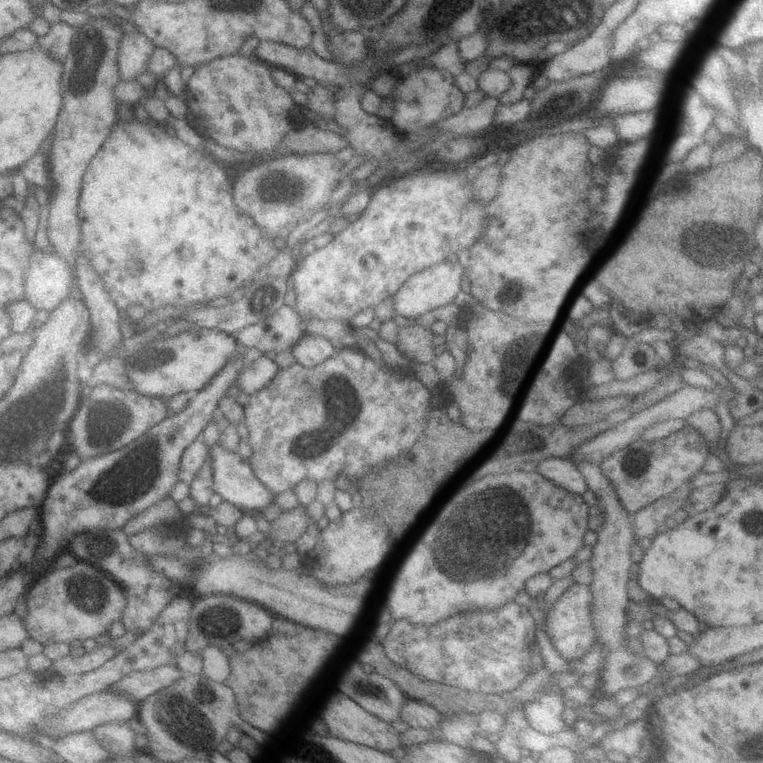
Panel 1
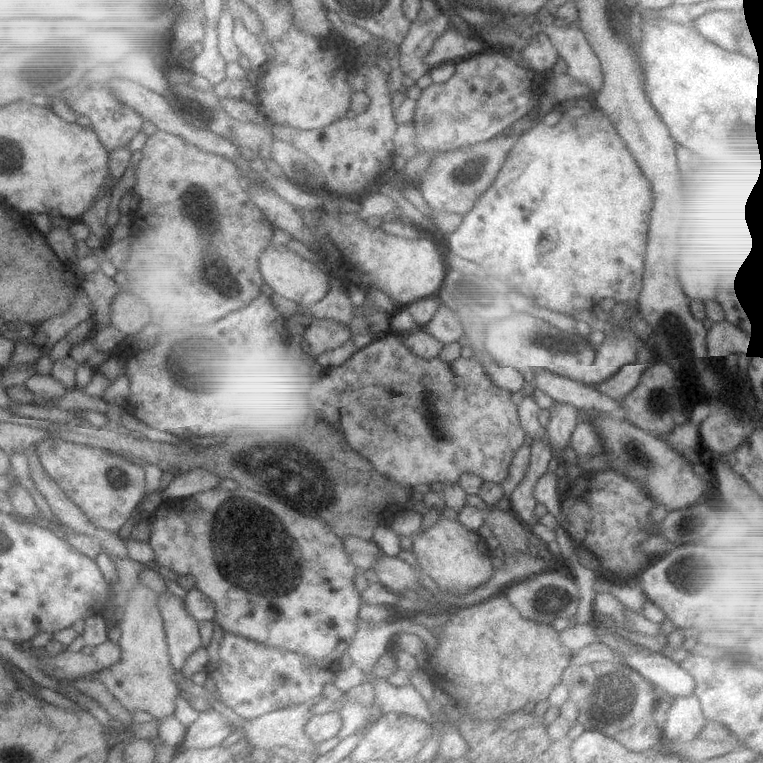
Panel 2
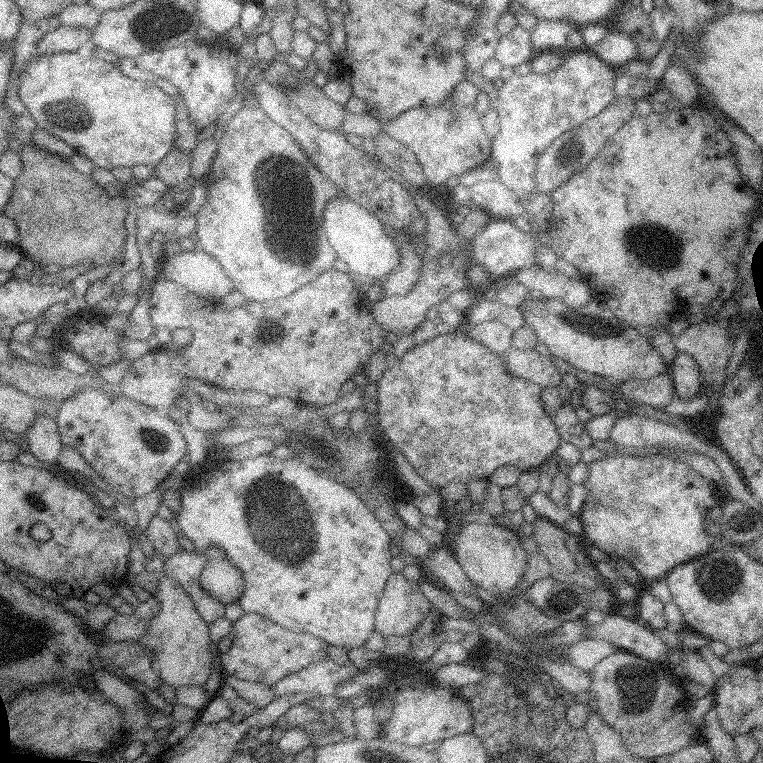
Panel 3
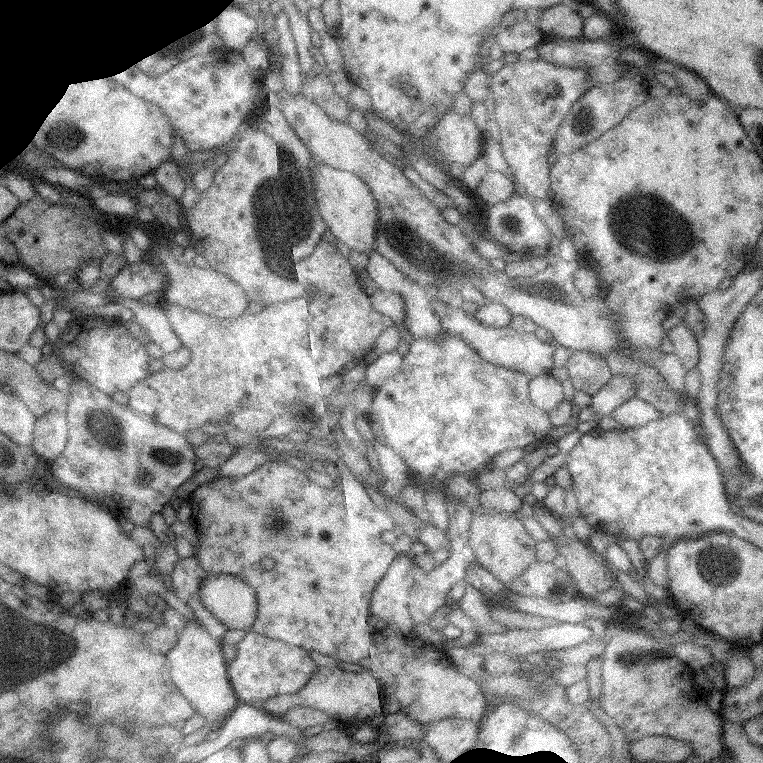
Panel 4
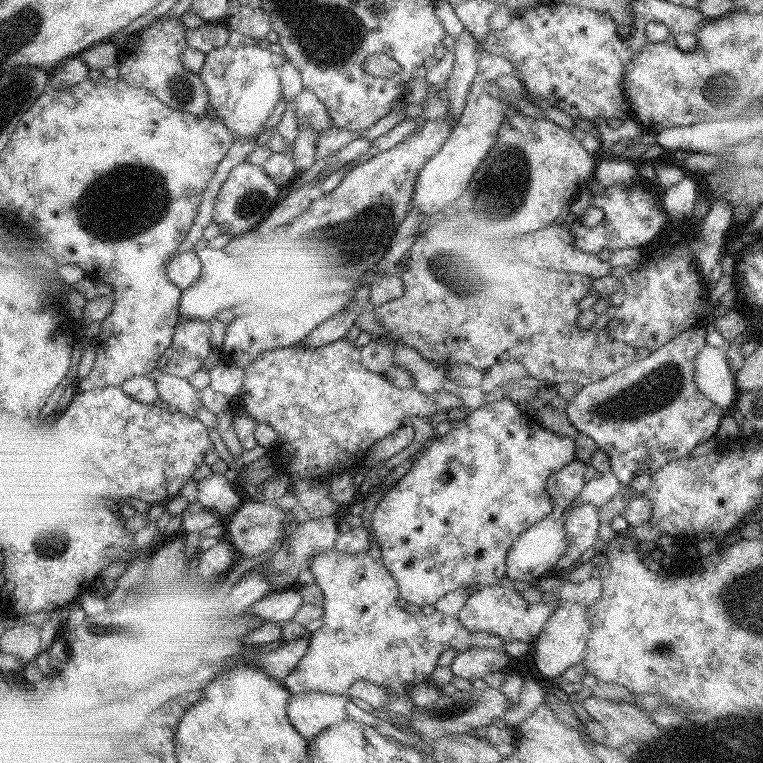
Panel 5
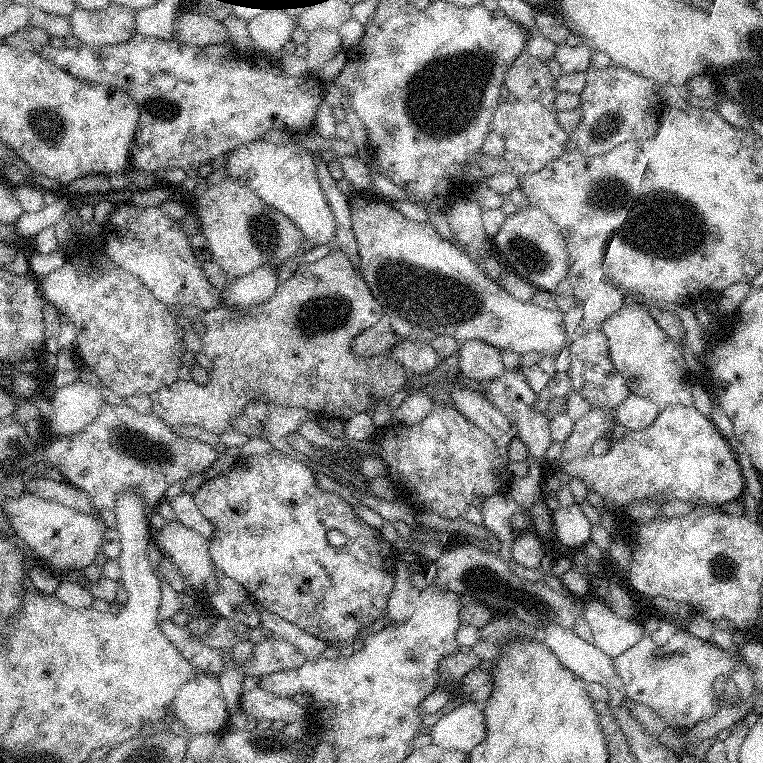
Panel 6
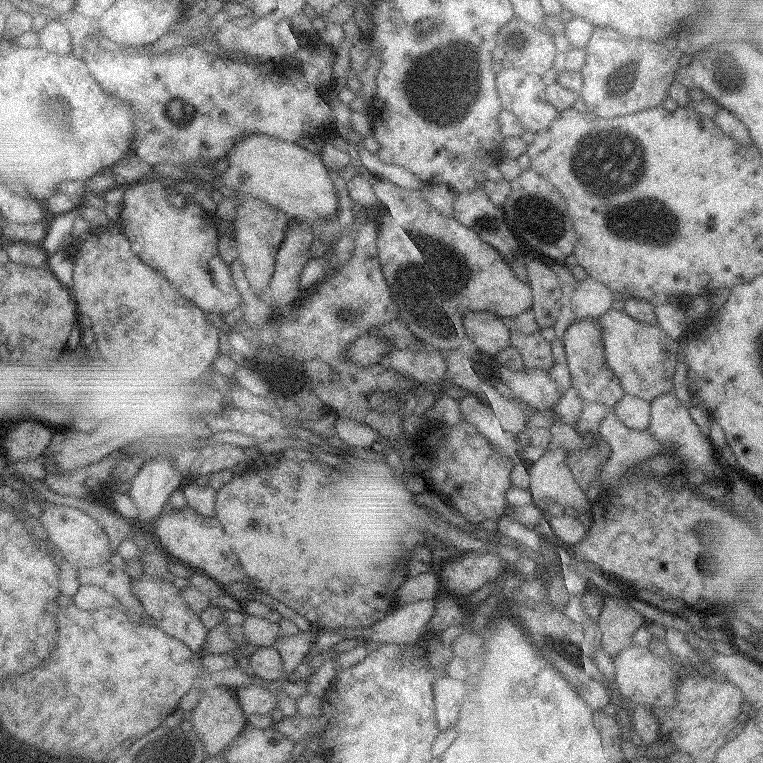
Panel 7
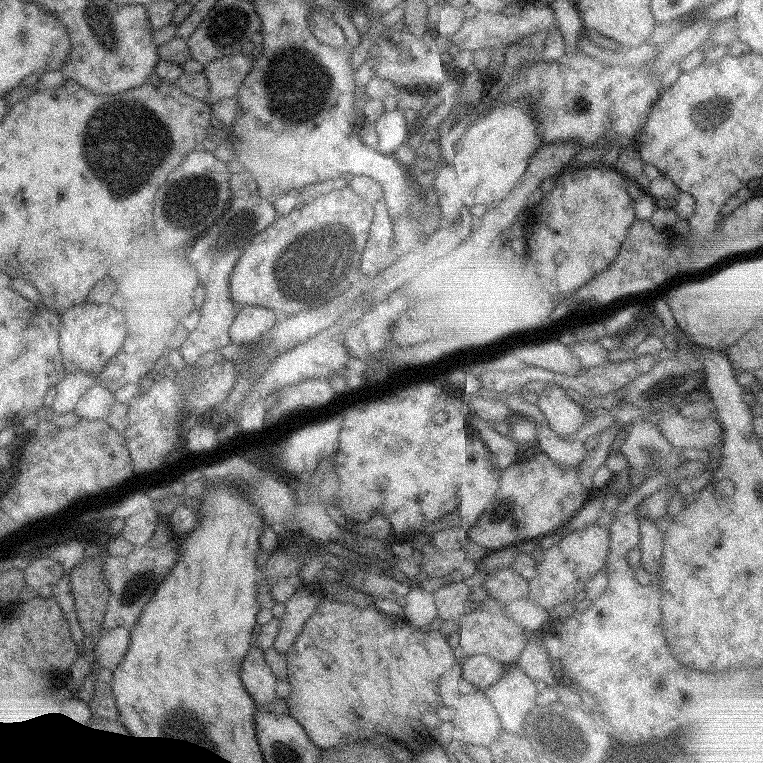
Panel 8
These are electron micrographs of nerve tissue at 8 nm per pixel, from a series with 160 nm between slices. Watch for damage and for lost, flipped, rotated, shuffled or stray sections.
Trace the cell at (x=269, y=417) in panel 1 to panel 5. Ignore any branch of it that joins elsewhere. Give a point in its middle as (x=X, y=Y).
(x=327, y=410)

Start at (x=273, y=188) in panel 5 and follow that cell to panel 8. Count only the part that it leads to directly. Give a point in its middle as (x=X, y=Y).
(x=197, y=191)

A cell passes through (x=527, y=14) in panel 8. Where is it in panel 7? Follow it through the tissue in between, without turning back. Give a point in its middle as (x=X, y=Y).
(x=261, y=40)

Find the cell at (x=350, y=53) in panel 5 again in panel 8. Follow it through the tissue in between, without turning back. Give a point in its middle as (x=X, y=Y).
(x=298, y=87)

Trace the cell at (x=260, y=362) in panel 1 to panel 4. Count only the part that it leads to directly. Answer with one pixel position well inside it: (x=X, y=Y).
(x=524, y=353)

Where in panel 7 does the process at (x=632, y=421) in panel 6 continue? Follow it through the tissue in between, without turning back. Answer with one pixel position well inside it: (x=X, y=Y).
(x=637, y=414)

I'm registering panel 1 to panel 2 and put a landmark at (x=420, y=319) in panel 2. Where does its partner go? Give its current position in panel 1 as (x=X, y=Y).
(x=313, y=328)

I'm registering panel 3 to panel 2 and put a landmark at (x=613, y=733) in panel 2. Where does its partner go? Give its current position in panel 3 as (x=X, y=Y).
(x=628, y=732)

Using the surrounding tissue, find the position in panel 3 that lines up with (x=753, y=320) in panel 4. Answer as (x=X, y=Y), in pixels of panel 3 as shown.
(x=755, y=337)

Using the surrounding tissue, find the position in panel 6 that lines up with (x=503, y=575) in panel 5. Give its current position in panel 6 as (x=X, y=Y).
(x=259, y=622)

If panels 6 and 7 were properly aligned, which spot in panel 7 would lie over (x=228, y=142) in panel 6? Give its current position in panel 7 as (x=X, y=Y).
(x=242, y=143)

